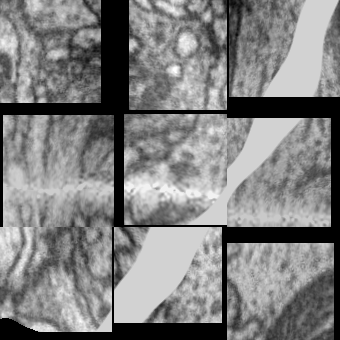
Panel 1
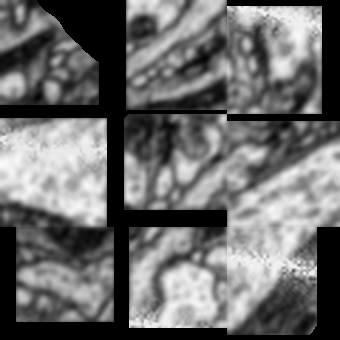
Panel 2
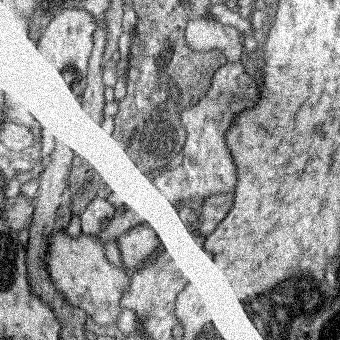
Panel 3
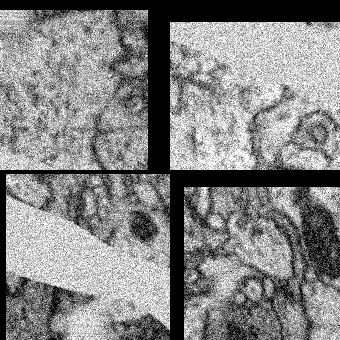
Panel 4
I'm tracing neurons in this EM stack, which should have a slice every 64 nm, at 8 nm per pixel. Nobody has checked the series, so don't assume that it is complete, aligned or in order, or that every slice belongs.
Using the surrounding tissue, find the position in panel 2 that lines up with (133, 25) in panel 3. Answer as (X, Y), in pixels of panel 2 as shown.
(218, 43)

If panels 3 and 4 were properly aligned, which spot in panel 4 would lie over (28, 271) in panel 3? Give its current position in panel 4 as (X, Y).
(297, 241)

